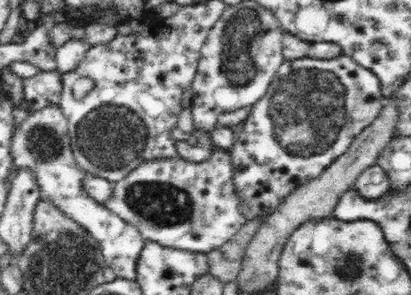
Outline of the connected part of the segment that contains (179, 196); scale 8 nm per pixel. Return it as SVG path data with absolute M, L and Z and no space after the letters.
M217 148L205 164L189 164L182 158L155 159L142 162L119 182L114 182L111 199L104 204L111 212L120 216L139 230L147 242L160 246L175 247L179 250L209 254L233 239L233 236L245 225L242 214L242 202L234 192L234 166L227 150Z

